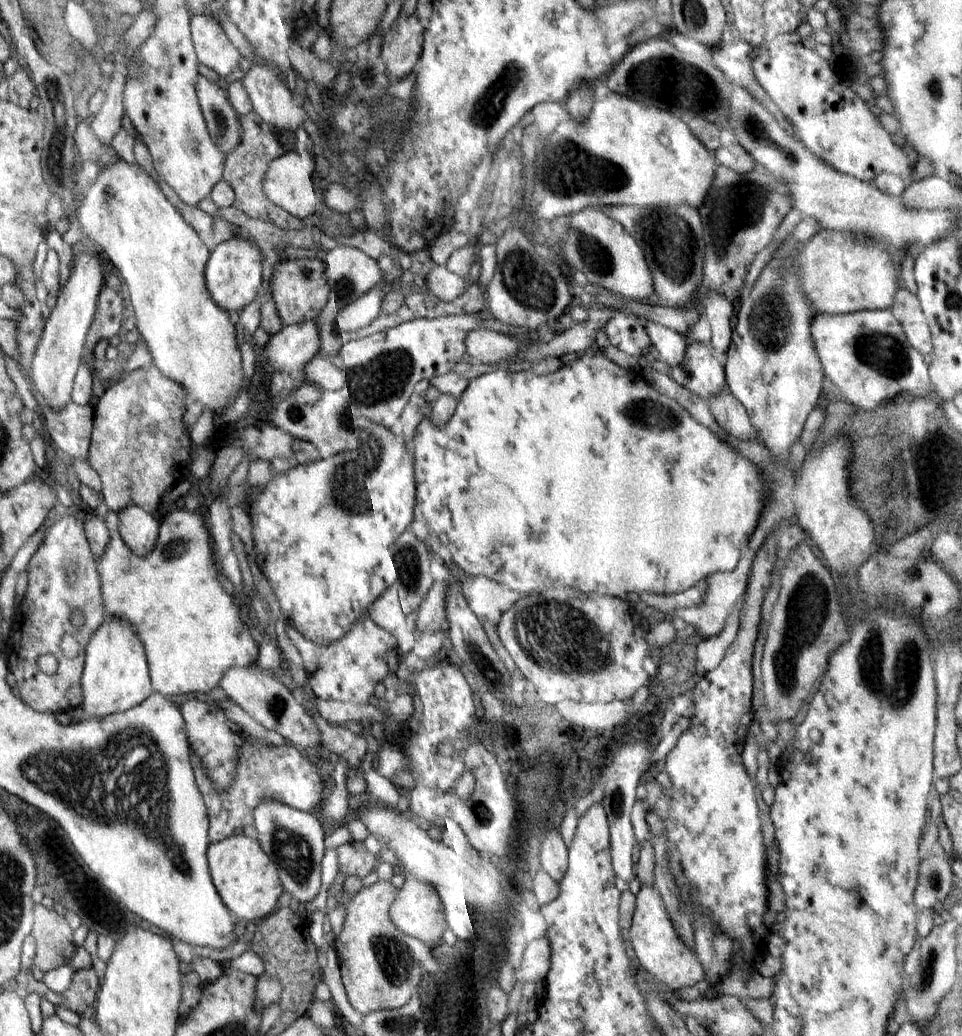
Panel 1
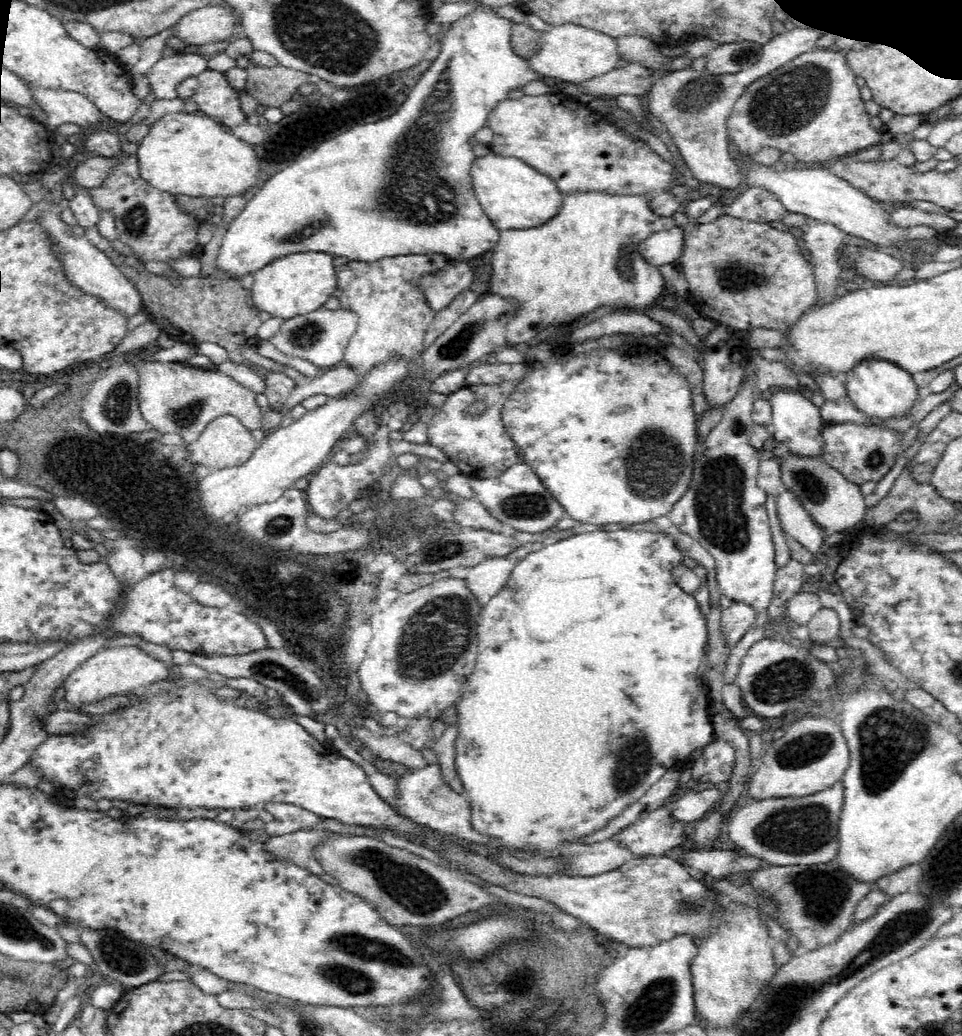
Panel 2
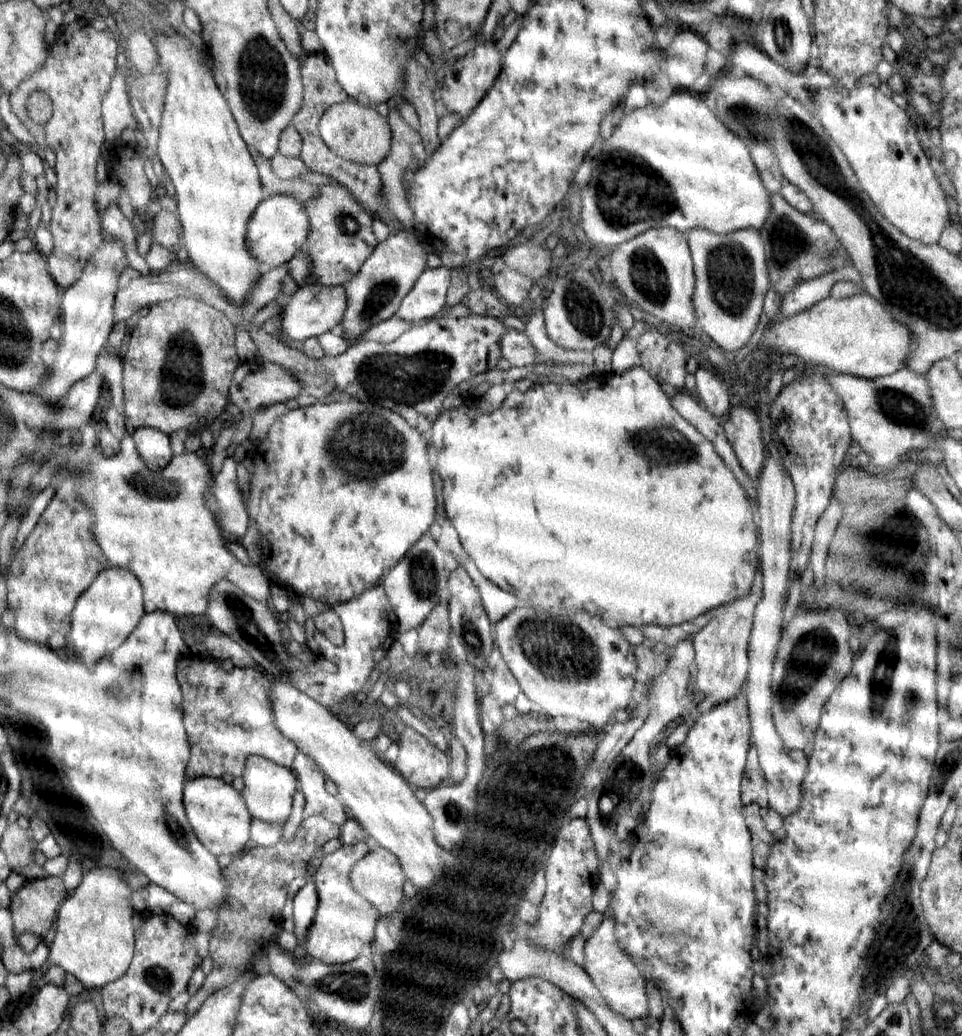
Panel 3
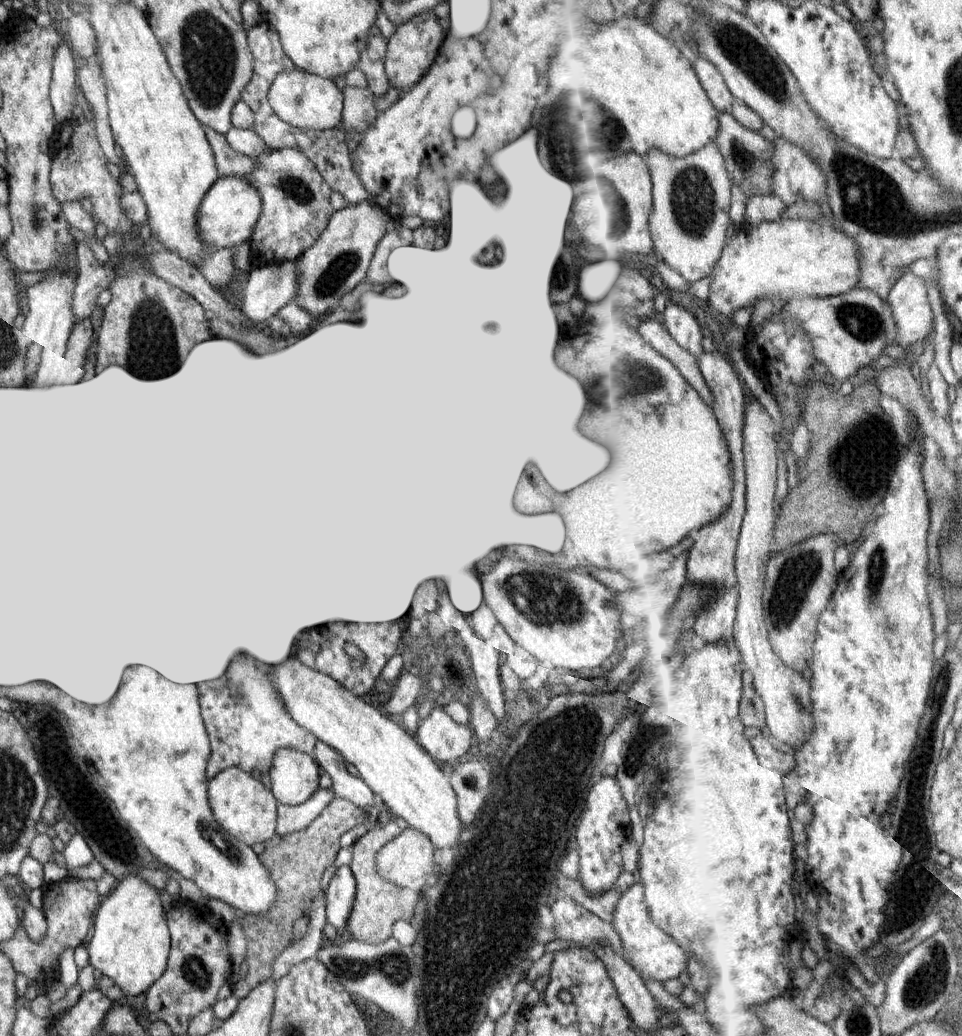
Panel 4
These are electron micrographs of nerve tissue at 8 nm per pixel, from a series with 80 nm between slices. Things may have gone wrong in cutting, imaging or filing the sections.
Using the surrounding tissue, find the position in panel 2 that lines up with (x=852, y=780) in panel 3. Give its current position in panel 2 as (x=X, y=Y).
(x=289, y=919)

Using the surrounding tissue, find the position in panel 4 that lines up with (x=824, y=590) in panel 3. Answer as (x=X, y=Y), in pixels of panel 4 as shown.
(x=808, y=510)

